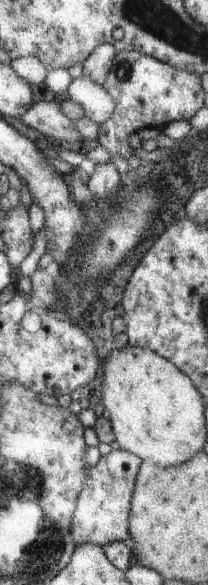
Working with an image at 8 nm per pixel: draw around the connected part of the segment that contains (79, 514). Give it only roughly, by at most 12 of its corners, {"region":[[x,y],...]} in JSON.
{"region":[[112,450],[90,468],[73,520],[81,544],[130,542],[142,457]]}

